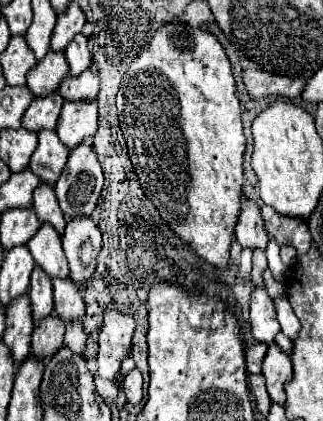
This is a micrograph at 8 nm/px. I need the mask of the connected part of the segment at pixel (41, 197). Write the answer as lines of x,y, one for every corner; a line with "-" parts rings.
41,183
37,187
37,191
33,193
33,207
37,211
39,221
47,221
57,229
57,233
63,233
65,217
59,211
61,207
57,207
57,195
53,191
53,185

